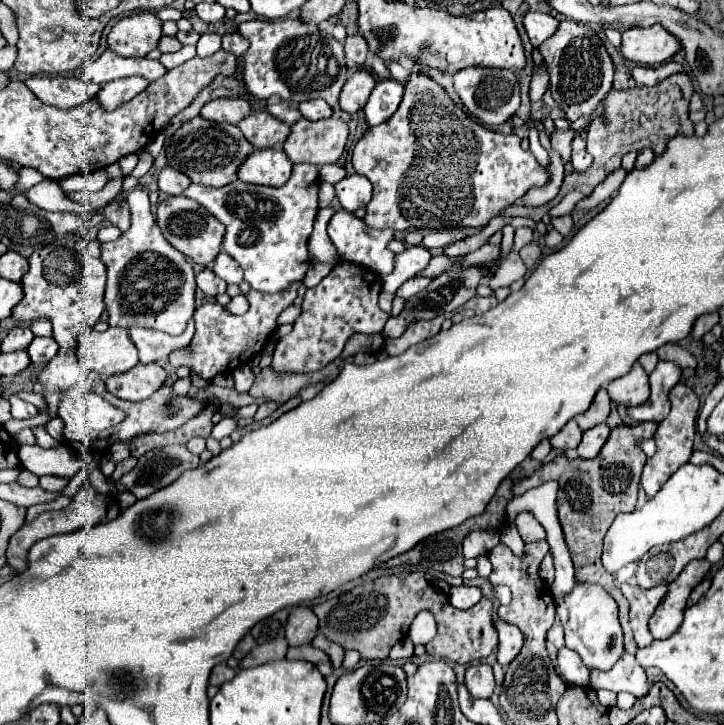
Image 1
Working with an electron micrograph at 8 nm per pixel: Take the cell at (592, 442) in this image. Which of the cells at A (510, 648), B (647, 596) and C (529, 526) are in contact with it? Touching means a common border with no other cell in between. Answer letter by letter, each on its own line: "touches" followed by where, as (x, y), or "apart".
A: apart
B: apart
C: apart

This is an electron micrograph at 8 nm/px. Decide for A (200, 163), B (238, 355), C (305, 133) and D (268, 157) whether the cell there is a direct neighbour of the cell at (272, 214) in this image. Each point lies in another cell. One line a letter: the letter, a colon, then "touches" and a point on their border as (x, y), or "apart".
A: touches (214, 186)
B: touches (278, 291)
C: touches (308, 162)
D: touches (268, 185)

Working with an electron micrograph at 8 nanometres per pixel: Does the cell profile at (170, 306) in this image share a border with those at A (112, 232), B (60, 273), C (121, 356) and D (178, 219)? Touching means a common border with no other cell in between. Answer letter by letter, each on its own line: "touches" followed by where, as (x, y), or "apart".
A: touches (112, 240)
B: touches (105, 282)
C: touches (119, 326)
D: touches (170, 242)

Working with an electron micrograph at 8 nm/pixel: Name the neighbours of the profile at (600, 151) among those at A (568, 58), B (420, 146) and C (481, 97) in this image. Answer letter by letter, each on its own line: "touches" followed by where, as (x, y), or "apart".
A: touches (605, 95)
B: touches (508, 206)
C: apart

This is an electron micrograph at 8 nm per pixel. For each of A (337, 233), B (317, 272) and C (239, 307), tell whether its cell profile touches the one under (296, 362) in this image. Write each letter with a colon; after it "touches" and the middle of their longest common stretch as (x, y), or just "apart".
A: touches (362, 266)
B: touches (321, 280)
C: apart

